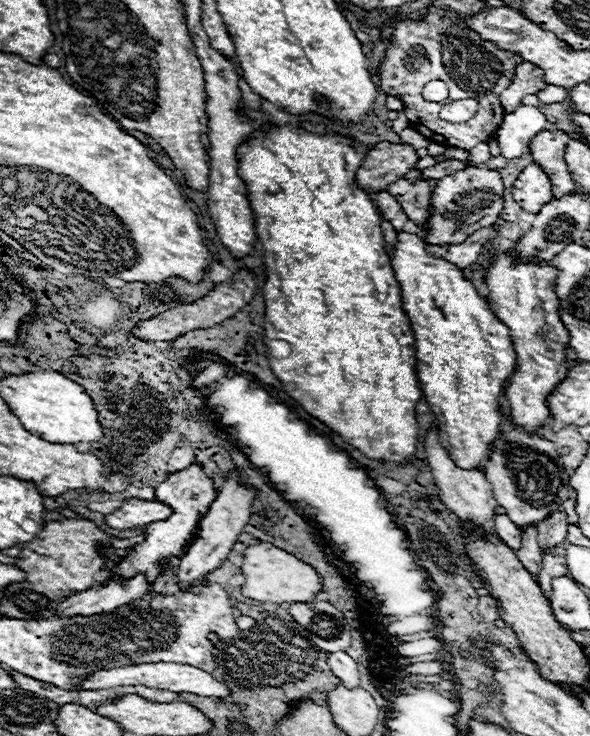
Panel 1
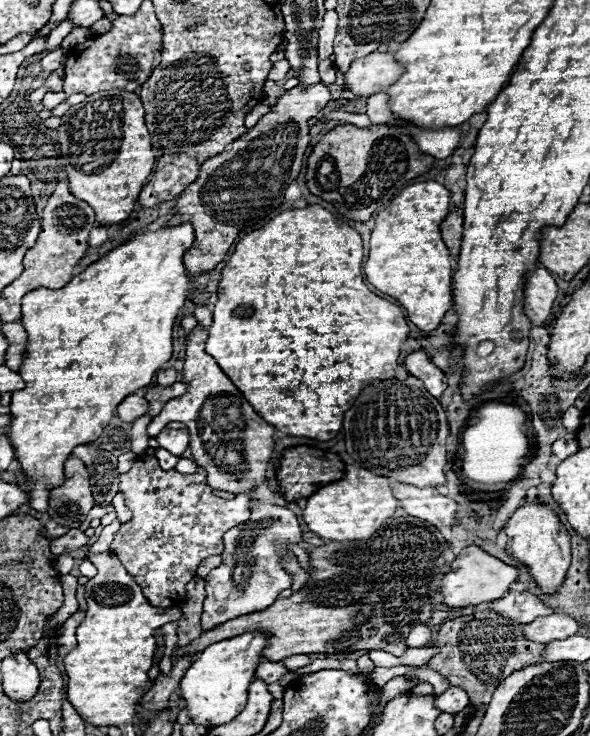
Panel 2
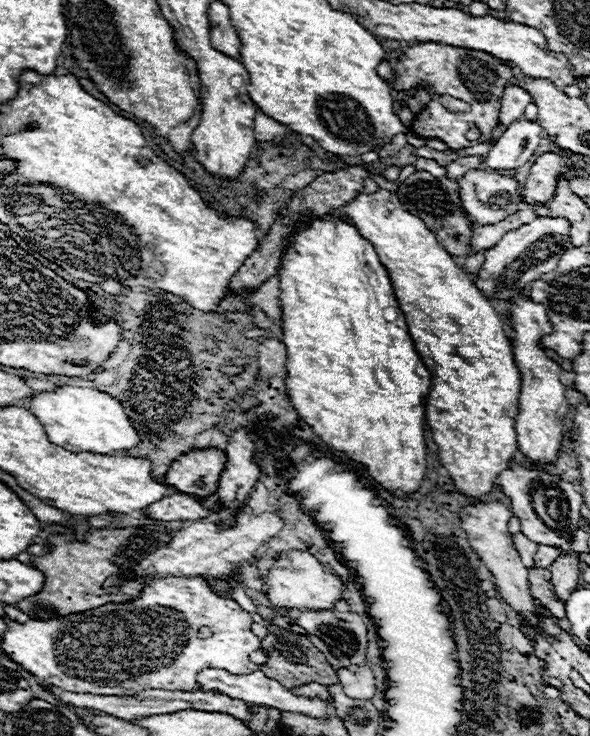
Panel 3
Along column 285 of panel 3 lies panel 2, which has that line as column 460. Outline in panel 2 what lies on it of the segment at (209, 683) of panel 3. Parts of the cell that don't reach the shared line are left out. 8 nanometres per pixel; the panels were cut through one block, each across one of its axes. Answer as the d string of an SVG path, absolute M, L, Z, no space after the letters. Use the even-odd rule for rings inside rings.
M450 686L446 692L436 696L436 708L440 708L440 712L456 714L456 712L464 710L466 706L468 706L468 694L462 688Z

